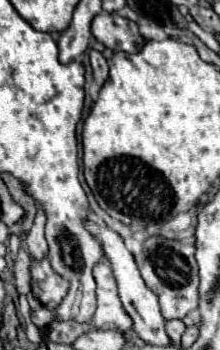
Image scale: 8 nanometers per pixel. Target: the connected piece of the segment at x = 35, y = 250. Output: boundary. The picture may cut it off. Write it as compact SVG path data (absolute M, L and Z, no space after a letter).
M40 209L36 213L36 219L34 219L34 227L30 229L30 233L26 237L26 243L28 243L28 249L30 249L30 259L36 259L36 261L42 261L46 251L48 251L48 245L46 245L46 239L44 239L44 223L46 223L46 217Z

